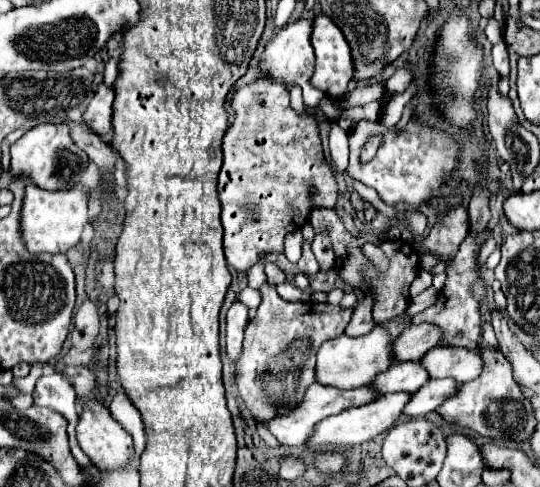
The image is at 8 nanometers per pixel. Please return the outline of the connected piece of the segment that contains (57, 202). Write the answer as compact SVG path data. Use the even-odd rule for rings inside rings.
M29 184L25 188L23 198L23 238L27 242L27 248L31 252L67 252L73 248L83 228L89 224L89 192L83 188L83 184L77 184L73 188L65 190L45 190L35 184Z

